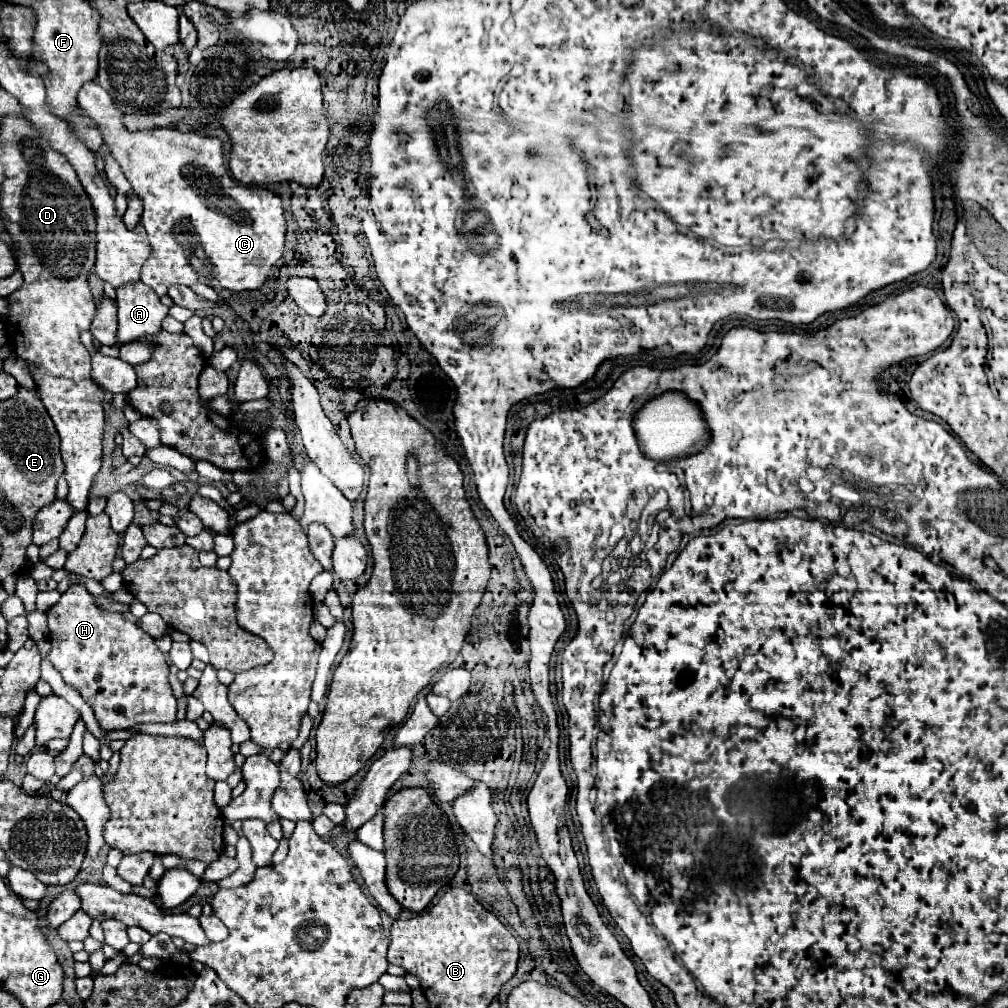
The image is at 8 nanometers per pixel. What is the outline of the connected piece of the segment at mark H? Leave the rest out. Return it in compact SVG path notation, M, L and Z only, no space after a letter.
M71 584L45 616L53 646L47 658L63 680L93 708L101 728L111 732L133 724L175 720L177 700L173 698L167 678L167 656L149 634L139 630L133 622L127 622L121 614L99 610L81 584Z

